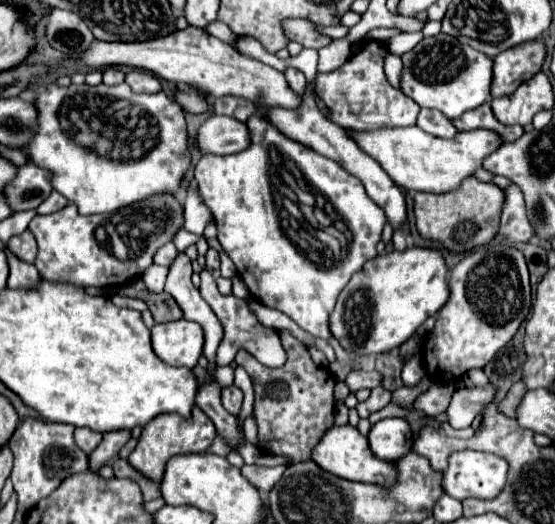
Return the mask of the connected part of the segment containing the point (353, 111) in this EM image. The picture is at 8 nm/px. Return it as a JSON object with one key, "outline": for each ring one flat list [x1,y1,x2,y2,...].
{"outline":[[362,41,360,53,350,57,342,67,332,73,316,77,316,95,330,111,328,119,344,129,370,131,380,127,408,127,416,123,420,105,410,101,402,91,394,89,384,75,384,57,388,53,382,41]]}

